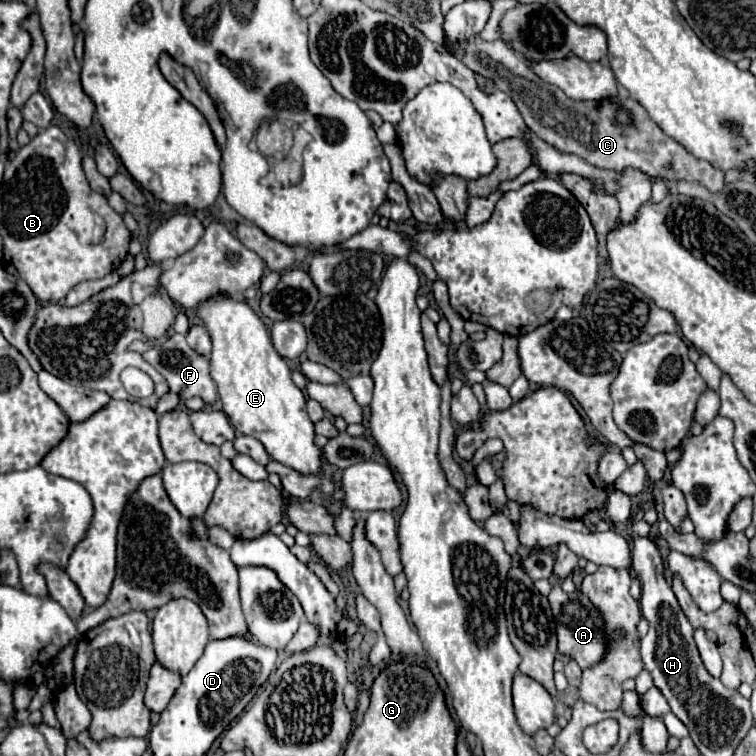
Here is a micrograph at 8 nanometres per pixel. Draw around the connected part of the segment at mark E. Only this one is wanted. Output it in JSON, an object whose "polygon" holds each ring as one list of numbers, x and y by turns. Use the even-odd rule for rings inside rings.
{"polygon":[[228,294,200,302,196,314,212,338,210,374,234,428,260,440,272,460,302,474,318,474,322,452,314,444,314,424,306,412,306,398,292,382,288,364,274,350,260,316,244,300]]}

